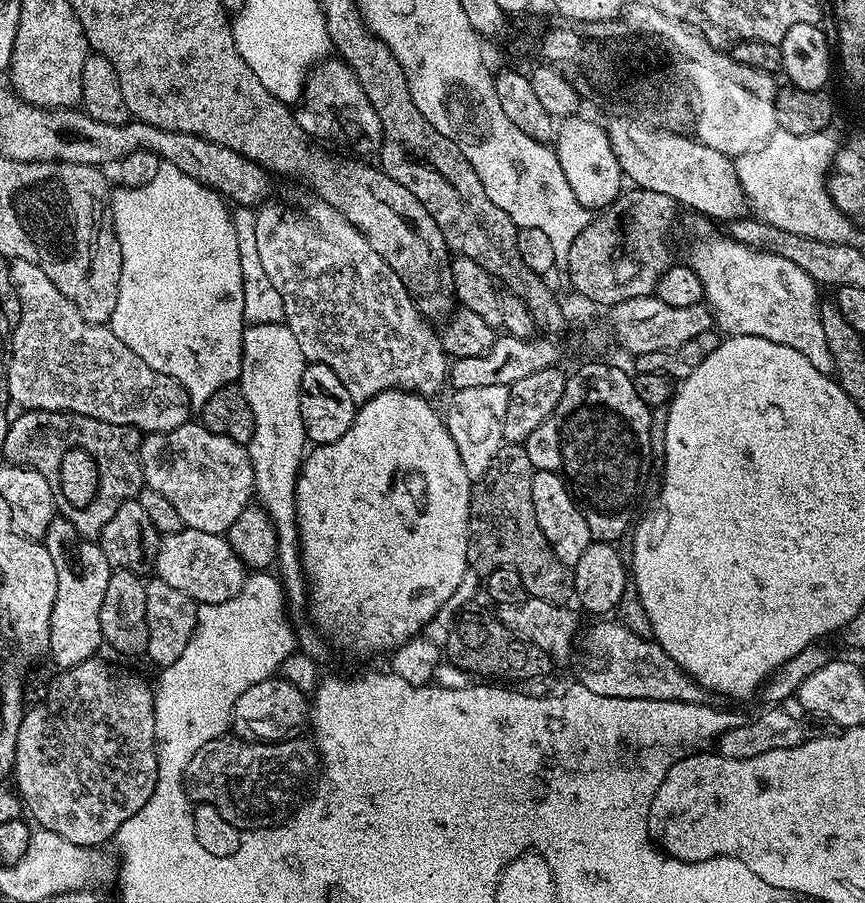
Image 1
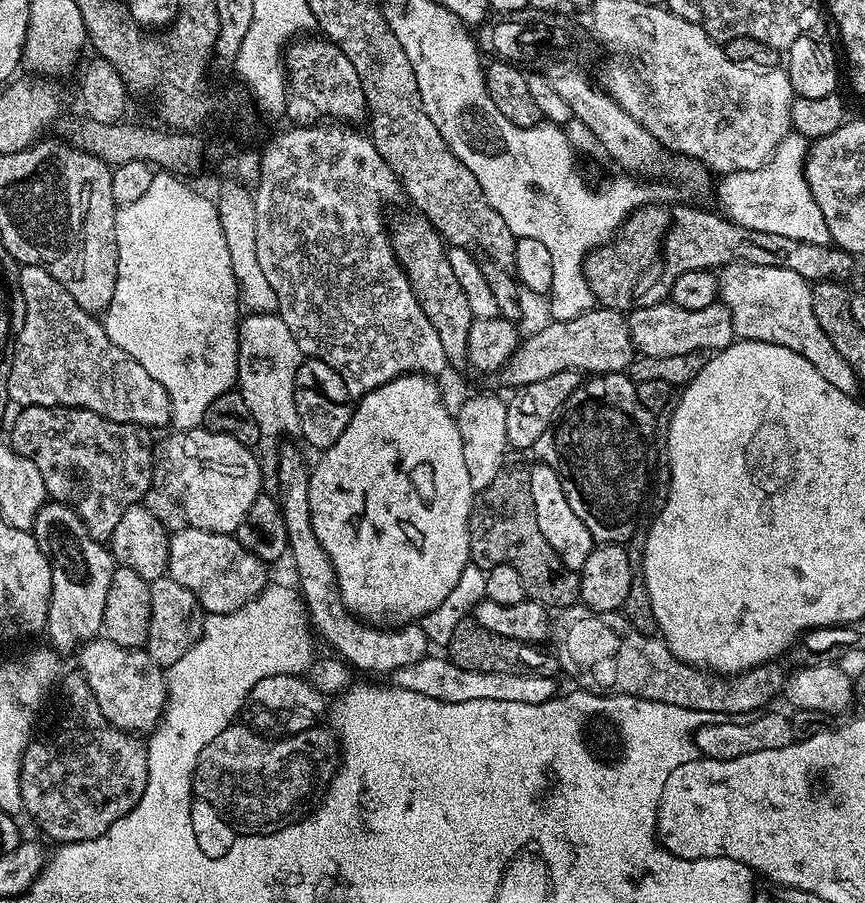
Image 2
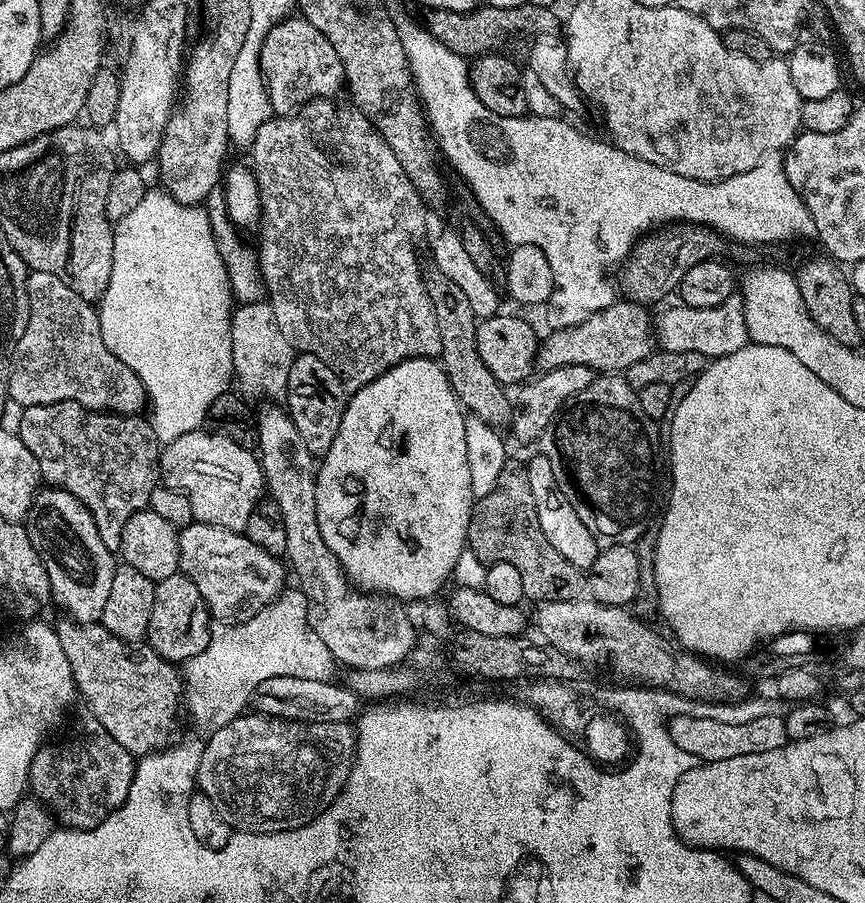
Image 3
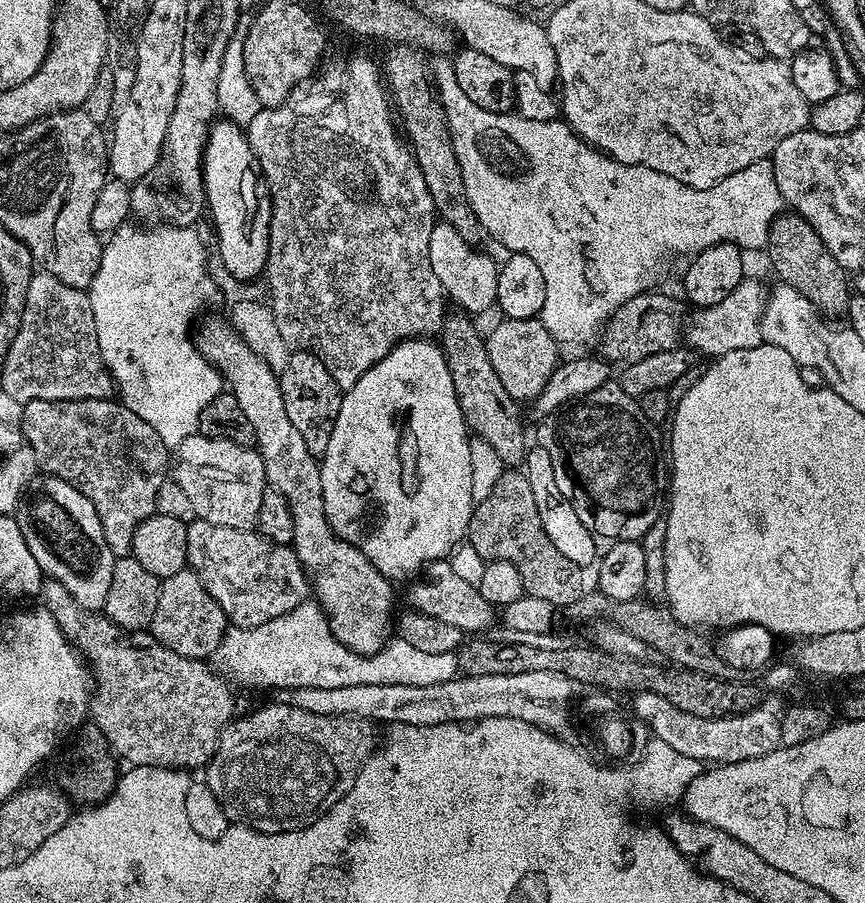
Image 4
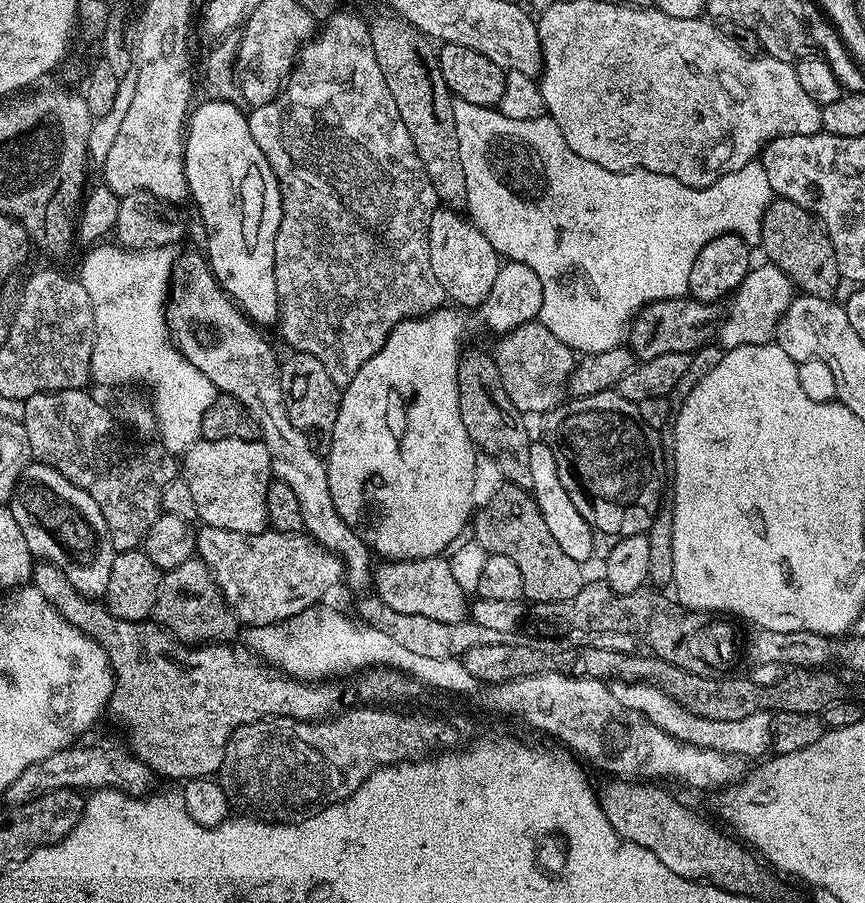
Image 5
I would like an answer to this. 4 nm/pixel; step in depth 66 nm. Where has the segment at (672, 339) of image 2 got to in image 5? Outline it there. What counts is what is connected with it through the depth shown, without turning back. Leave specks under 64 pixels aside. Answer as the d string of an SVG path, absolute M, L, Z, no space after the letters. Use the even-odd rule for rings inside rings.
M761 262L757 268L756 265L749 267L746 278L731 297L730 303L732 305L726 308L726 315L720 321L718 329L719 347L727 350L738 346L758 346L759 344L773 343L776 328L780 324L780 319L786 314L792 299L794 299L794 285L791 278L782 274L782 270L778 270L773 264L767 262Z

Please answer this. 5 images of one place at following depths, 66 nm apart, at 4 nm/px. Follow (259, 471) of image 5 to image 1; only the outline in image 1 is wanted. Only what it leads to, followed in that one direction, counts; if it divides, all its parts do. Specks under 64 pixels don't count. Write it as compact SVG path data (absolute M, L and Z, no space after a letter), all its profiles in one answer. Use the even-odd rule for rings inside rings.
M189 422L169 432L147 433L140 442L140 461L145 485L158 490L162 498L170 501L170 506L178 510L186 528L202 530L215 536L227 533L234 518L242 514L254 496L254 470L251 468L247 447L222 434L214 434L199 422Z

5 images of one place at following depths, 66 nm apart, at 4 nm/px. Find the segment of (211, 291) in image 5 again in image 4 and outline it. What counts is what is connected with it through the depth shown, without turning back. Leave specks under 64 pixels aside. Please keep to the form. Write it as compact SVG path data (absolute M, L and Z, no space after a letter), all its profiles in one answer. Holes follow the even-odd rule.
M223 315L222 317L210 317L200 329L198 328L194 332L196 349L220 371L223 383L232 391L234 398L238 398L238 406L242 406L246 418L250 418L250 422L254 426L256 444L264 463L265 481L282 494L286 494L290 514L294 514L294 538L291 547L296 549L296 556L310 577L315 599L328 616L333 632L356 652L365 654L377 652L389 635L389 633L387 634L388 627L391 629L394 624L394 614L392 616L393 581L382 575L369 562L368 555L362 549L337 536L336 531L332 529L330 522L326 519L326 506L322 498L320 460L312 456L310 450L306 450L306 442L302 442L302 434L298 434L298 430L294 430L294 422L290 422L290 418L286 415L286 402L282 402L278 372L250 348Z

